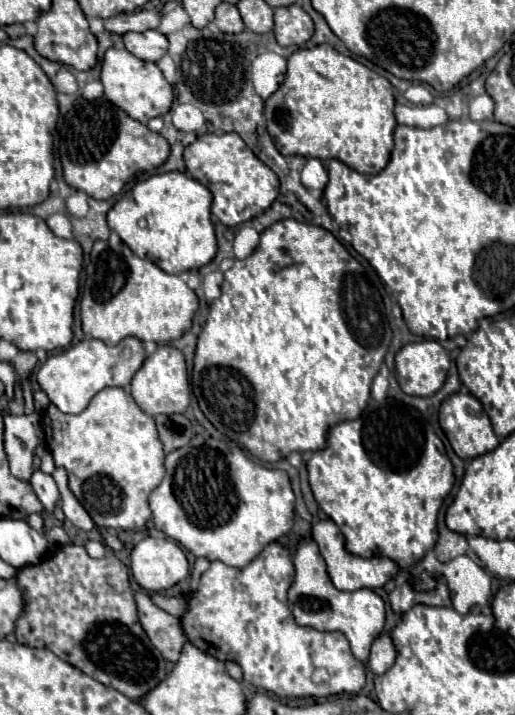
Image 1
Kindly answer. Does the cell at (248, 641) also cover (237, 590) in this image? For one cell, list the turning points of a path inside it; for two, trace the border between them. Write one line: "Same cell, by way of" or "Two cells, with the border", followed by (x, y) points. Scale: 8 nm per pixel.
Same cell, by way of (238, 628), (235, 608)

